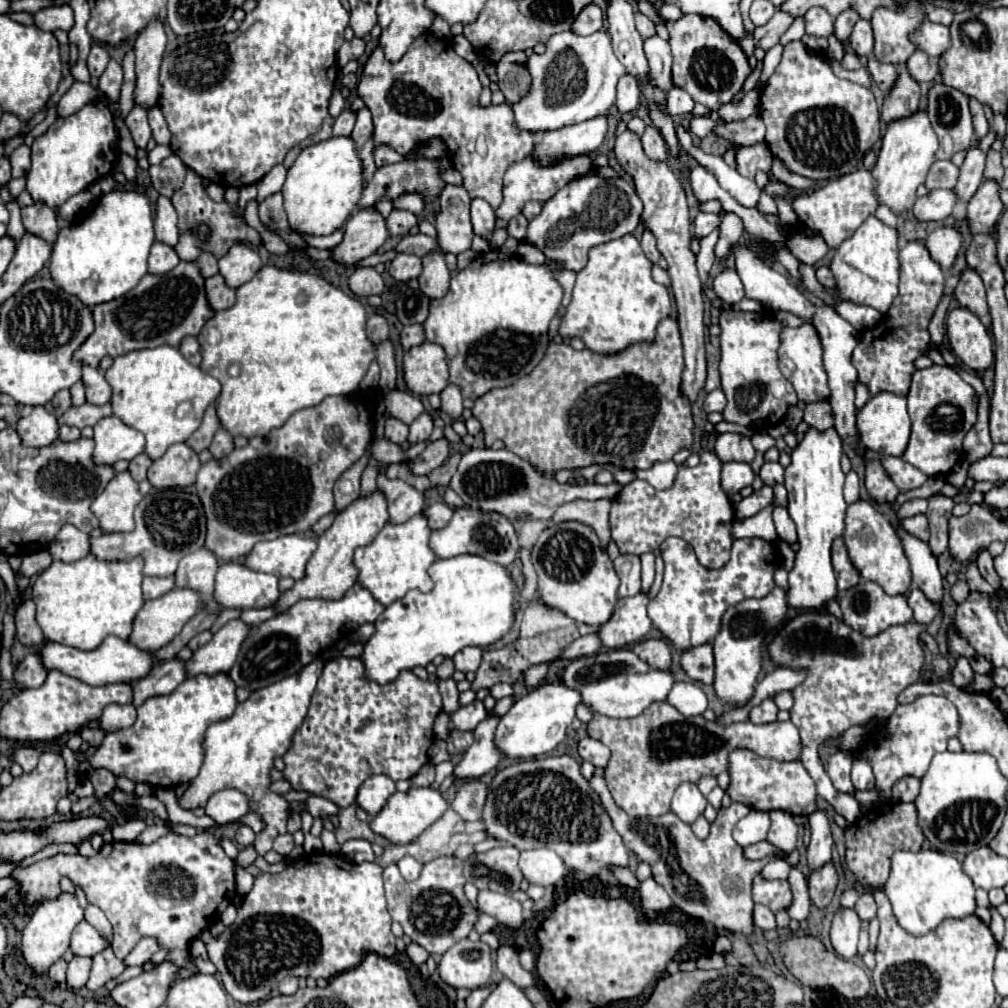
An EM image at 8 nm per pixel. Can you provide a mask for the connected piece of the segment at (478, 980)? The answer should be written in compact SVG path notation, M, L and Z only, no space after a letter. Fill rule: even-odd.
M462 939L442 955L438 973L454 989L478 989L488 983L492 973L492 949L482 941Z

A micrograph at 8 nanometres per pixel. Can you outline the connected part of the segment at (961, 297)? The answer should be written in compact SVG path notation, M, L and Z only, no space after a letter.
M966 267L960 275L960 281L954 289L956 299L960 301L962 307L968 307L970 311L974 311L980 321L990 327L990 313L988 313L988 305L986 305L986 291L984 291L984 283L980 279L980 275Z

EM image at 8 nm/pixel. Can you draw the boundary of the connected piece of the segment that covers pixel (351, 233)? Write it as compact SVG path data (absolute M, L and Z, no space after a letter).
M366 207L350 215L344 225L344 241L334 247L334 259L344 265L352 265L372 253L376 253L388 239L386 219L374 207Z

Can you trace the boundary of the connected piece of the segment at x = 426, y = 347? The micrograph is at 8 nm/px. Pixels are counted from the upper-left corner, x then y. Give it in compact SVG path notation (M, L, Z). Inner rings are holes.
M424 341L404 355L404 379L416 395L442 393L448 385L448 361L442 345Z

